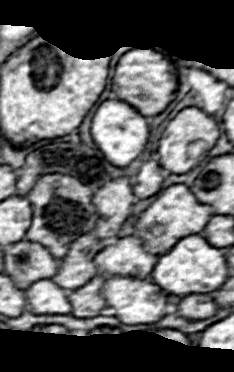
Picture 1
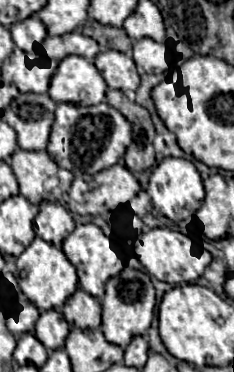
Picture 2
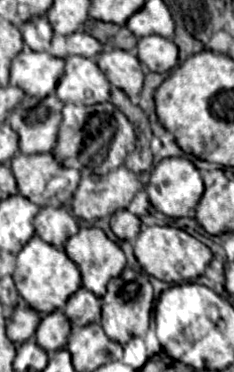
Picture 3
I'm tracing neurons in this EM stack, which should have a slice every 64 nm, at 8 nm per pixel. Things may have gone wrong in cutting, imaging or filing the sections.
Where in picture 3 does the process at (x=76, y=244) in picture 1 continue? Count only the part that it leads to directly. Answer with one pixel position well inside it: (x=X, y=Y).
(x=33, y=172)

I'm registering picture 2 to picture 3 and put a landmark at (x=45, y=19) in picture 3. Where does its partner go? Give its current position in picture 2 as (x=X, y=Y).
(x=37, y=21)

